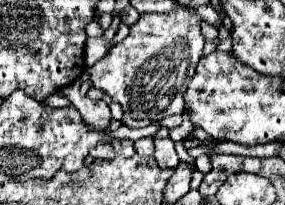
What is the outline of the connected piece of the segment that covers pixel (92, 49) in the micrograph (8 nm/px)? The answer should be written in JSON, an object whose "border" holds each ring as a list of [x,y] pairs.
{"border":[[[105,36],[87,38],[87,42],[85,42],[85,62],[87,62],[87,66],[93,66],[95,62],[99,62],[99,58],[105,58],[105,54],[109,54],[111,48],[113,48],[113,42],[107,40]]]}

